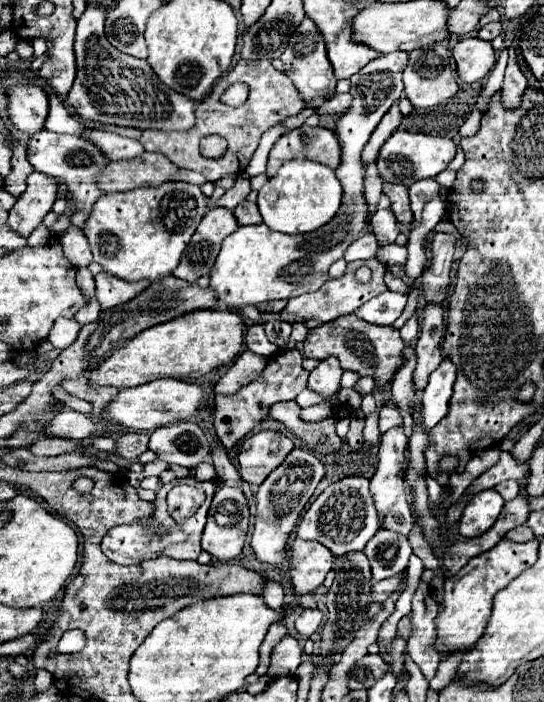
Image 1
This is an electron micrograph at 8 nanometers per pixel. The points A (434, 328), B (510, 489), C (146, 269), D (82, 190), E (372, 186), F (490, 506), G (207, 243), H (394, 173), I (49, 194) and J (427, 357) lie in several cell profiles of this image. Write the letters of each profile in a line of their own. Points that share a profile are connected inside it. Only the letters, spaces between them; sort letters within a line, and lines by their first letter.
A J
B
C
D
E
F
G
H
I

